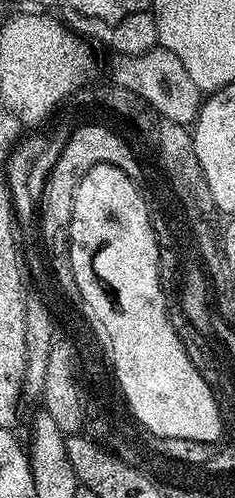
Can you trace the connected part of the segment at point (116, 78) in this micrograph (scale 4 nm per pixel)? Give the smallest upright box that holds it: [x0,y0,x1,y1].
[107,46,203,126]

